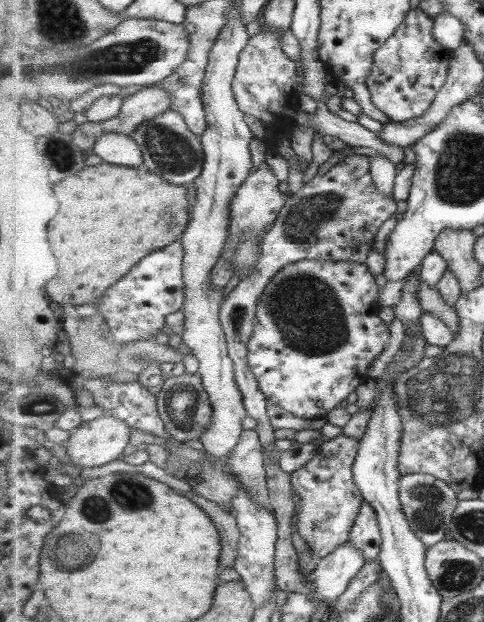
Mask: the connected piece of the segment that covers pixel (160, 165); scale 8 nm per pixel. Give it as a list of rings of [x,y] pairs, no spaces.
[[[169,109],[164,114],[147,119],[137,126],[132,136],[143,150],[144,165],[171,183],[184,186],[193,185],[202,174],[206,160],[202,136],[190,130],[181,112]]]

